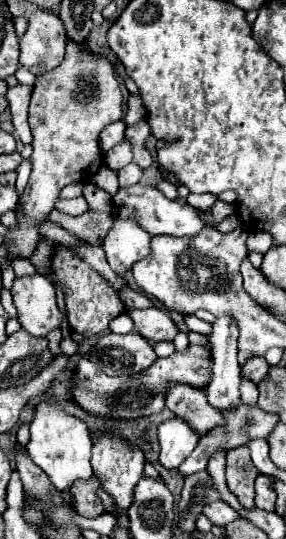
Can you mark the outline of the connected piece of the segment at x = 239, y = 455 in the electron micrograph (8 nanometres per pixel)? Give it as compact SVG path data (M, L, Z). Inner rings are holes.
M233 448L227 452L227 486L229 490L241 500L245 508L253 508L255 502L255 492L253 492L253 482L257 478L257 468L251 462L249 448Z

